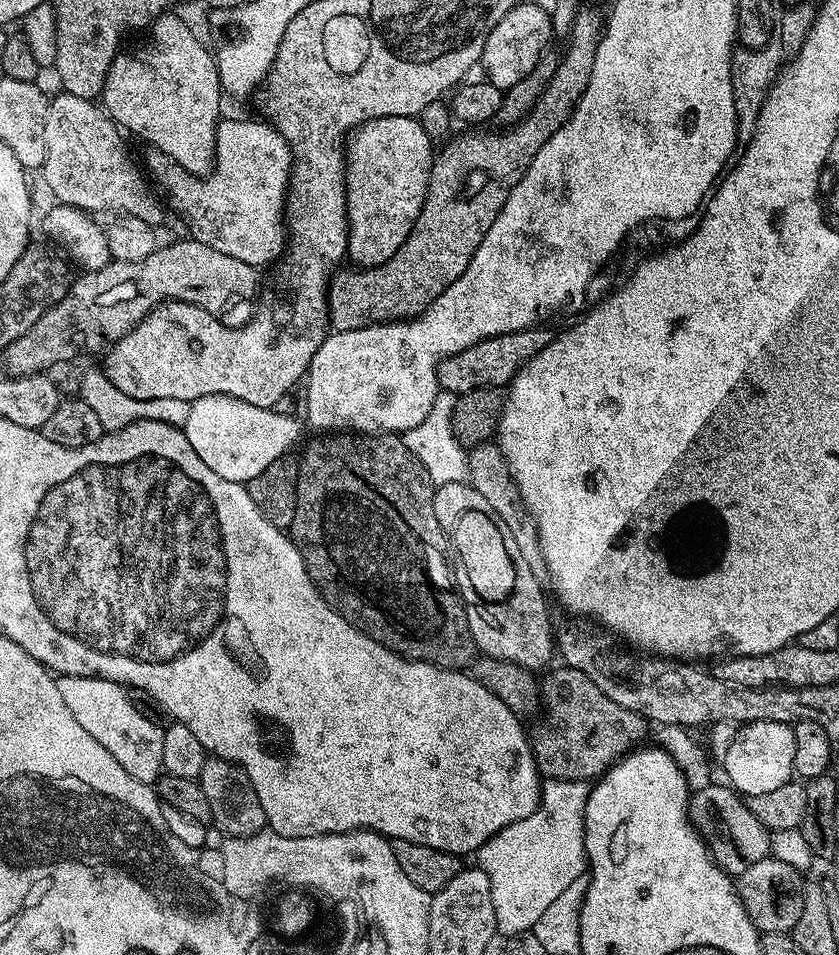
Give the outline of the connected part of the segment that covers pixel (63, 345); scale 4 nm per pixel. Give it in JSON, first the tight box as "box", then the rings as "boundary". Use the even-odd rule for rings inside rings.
{"box":[3,239,259,376],"boundary":[[[183,239],[165,248],[157,247],[141,261],[113,259],[102,270],[77,275],[65,297],[46,310],[26,334],[6,346],[3,371],[10,376],[37,376],[79,356],[99,357],[166,300],[181,300],[220,314],[231,300],[248,300],[259,290],[257,265],[230,258],[230,254],[222,254],[214,246],[206,246],[206,242]]]}

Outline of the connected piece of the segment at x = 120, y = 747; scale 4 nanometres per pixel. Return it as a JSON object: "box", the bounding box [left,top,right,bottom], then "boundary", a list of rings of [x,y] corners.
{"box":[56,676,164,785],"boundary":[[[60,676],[56,685],[62,690],[62,698],[74,718],[86,729],[86,734],[98,738],[118,762],[122,762],[122,770],[130,774],[130,778],[138,778],[138,782],[155,785],[162,775],[162,738],[164,728],[150,722],[130,702],[128,688],[115,680],[103,680],[101,676]]]}

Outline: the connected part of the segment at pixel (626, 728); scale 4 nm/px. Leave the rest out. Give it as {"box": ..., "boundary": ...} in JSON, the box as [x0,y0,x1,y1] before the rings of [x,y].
{"box":[530,667,646,782],"boundary":[[[553,667],[544,682],[542,680],[544,717],[540,724],[530,728],[536,769],[544,780],[592,782],[643,741],[640,739],[644,736],[646,721],[643,716],[634,714],[634,710],[626,710],[618,706],[618,702],[606,698],[582,670],[559,667]]]}

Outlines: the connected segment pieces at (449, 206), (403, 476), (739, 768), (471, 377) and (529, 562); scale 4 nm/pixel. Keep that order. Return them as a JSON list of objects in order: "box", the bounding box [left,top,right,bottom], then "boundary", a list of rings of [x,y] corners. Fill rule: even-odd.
[{"box":[328,4,605,331],"boundary":[[[592,4],[578,9],[572,20],[572,29],[568,32],[568,49],[563,49],[558,70],[554,70],[554,78],[550,78],[546,90],[542,90],[542,98],[534,102],[532,109],[516,123],[501,127],[501,132],[464,130],[461,136],[453,135],[443,145],[445,148],[441,152],[439,149],[435,153],[432,168],[428,172],[428,193],[424,205],[414,222],[412,234],[406,238],[406,242],[402,242],[394,258],[382,262],[377,268],[345,267],[329,280],[328,318],[335,331],[358,330],[371,324],[387,324],[390,320],[419,316],[463,274],[486,230],[490,230],[494,218],[498,218],[502,206],[506,206],[510,190],[518,186],[522,174],[526,174],[530,162],[534,162],[534,154],[538,154],[538,150],[546,146],[546,142],[550,142],[552,135],[576,109],[576,103],[582,98],[590,82],[590,70],[594,70],[594,54],[600,45],[600,37],[604,34],[605,23],[605,9],[595,8]]]},{"box":[290,430,478,669],"boundary":[[[341,430],[335,434],[320,434],[317,437],[317,440],[310,441],[308,445],[305,443],[304,453],[298,456],[300,473],[297,480],[297,508],[294,510],[290,535],[302,554],[306,570],[319,588],[321,596],[339,616],[346,618],[346,622],[350,622],[359,632],[374,638],[374,642],[386,646],[391,652],[405,656],[407,660],[436,664],[439,668],[467,669],[473,663],[472,655],[476,656],[478,649],[470,634],[468,609],[460,599],[459,591],[454,587],[454,572],[450,567],[449,553],[446,551],[444,531],[442,526],[438,526],[438,514],[434,514],[437,485],[432,483],[428,467],[422,466],[422,462],[414,458],[411,447],[407,443],[403,444],[400,441],[403,439],[396,434],[361,434]]]},{"box":[724,722,795,796],"boundary":[[[750,722],[735,729],[732,741],[724,752],[724,772],[727,783],[741,796],[757,796],[778,790],[794,780],[795,730],[782,722]]]},{"box":[436,326,553,398],"boundary":[[[533,326],[526,330],[486,338],[453,356],[447,356],[436,371],[441,389],[452,393],[456,398],[465,396],[470,390],[478,390],[479,388],[503,389],[511,384],[512,379],[519,374],[525,364],[531,362],[534,354],[541,352],[552,341],[553,329],[544,327]]]},{"box":[467,443,546,577],"boundary":[[[499,443],[476,444],[472,448],[467,449],[467,453],[467,483],[471,484],[474,490],[478,490],[478,494],[482,494],[482,498],[486,498],[487,504],[501,516],[502,522],[506,522],[506,527],[509,528],[510,534],[514,538],[514,543],[518,545],[522,558],[526,558],[526,566],[530,566],[530,570],[534,570],[536,576],[543,577],[546,569],[540,543],[538,542],[536,523],[522,502],[522,494],[518,490],[518,482],[514,482],[514,474],[510,474],[510,466],[502,454]]]}]

